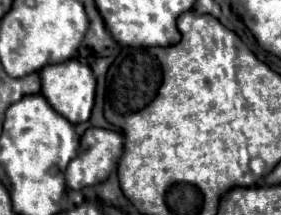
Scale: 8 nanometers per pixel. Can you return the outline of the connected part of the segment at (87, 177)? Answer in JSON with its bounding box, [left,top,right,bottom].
[67,129,123,189]

